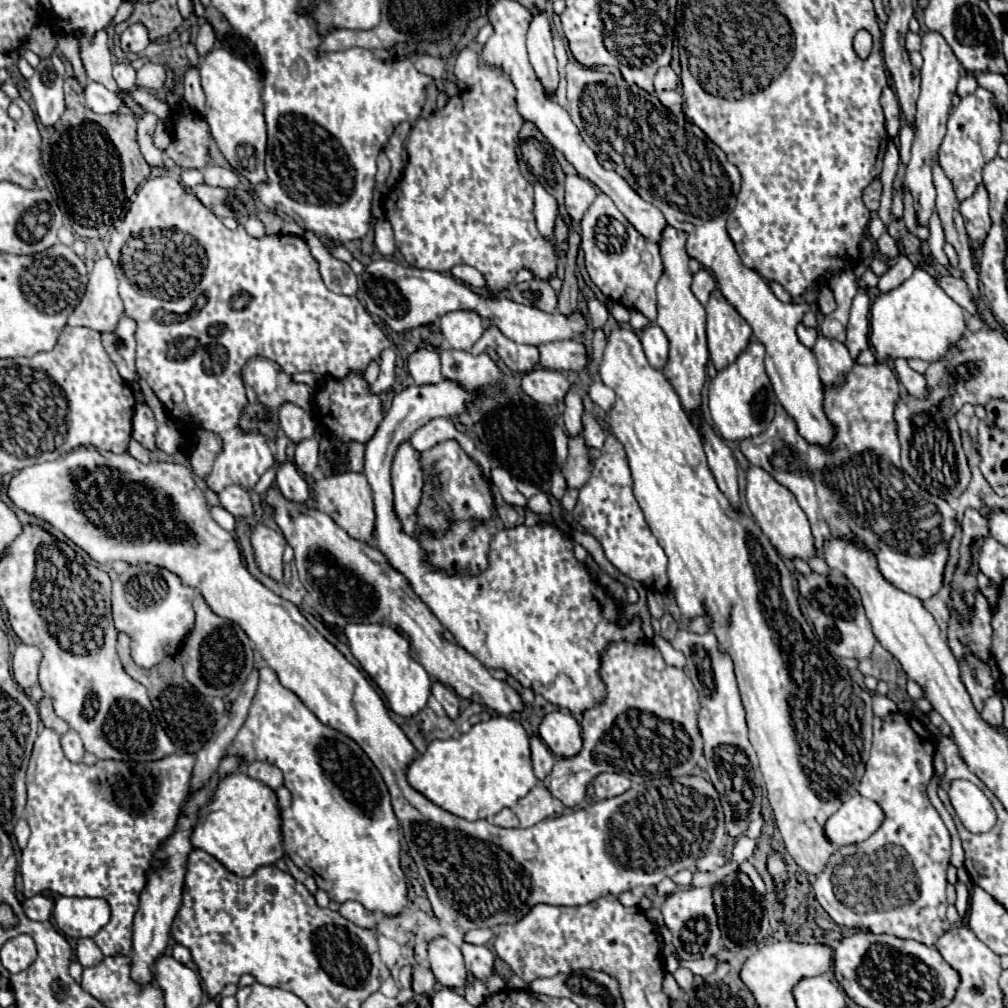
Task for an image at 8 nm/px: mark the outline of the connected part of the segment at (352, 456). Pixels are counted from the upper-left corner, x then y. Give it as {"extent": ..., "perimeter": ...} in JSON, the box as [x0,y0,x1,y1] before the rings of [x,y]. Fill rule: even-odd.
{"extent":[347,442,365,472],"perimeter":[[[347,442],[349,470],[363,472],[363,450],[365,450],[365,444],[361,444],[361,442]]]}

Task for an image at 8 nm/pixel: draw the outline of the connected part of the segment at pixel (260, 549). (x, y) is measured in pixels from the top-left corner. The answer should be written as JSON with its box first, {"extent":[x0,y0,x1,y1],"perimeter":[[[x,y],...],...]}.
{"extent":[251,524,287,580],"perimeter":[[[257,524],[251,534],[251,544],[261,572],[275,580],[283,580],[283,552],[287,545],[283,534],[269,526]]]}

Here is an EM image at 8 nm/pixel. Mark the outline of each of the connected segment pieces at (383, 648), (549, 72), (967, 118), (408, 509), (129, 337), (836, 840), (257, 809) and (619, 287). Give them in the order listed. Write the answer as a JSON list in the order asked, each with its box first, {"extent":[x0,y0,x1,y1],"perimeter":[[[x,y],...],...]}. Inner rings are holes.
[{"extent":[345,624,431,718],"perimeter":[[[347,624],[345,634],[351,654],[359,660],[361,668],[373,678],[373,682],[377,682],[395,714],[409,718],[427,706],[431,694],[429,676],[425,668],[411,658],[409,642],[397,630],[383,624]]]},{"extent":[527,14,559,98],"perimeter":[[[539,14],[531,20],[527,34],[527,50],[531,66],[539,82],[543,84],[545,94],[549,98],[555,98],[559,88],[559,70],[557,70],[557,58],[553,54],[553,38],[547,14]]]},{"extent":[939,88,1001,202],"perimeter":[[[977,88],[973,94],[963,96],[959,106],[953,108],[947,120],[947,134],[939,148],[939,164],[947,174],[947,178],[953,182],[959,202],[975,194],[977,186],[983,184],[983,178],[981,178],[983,166],[997,156],[997,148],[1001,142],[999,120],[1001,116],[999,116],[995,98],[989,90],[983,90],[983,88]]]},{"extent":[391,442,423,534],"perimeter":[[[401,442],[395,450],[391,464],[393,492],[395,492],[395,512],[403,524],[403,530],[415,534],[415,504],[419,504],[423,472],[419,466],[417,450],[409,442]]]},{"extent":[101,314,137,382],"perimeter":[[[127,314],[121,316],[113,332],[101,332],[101,342],[113,364],[117,366],[123,380],[131,382],[137,378],[135,372],[135,330],[137,324]]]},{"extent":[823,794,883,846],"perimeter":[[[855,794],[825,822],[823,830],[831,844],[845,846],[863,842],[881,822],[883,810],[875,802]]]},{"extent":[191,770,283,876],"perimeter":[[[241,770],[223,776],[211,802],[197,814],[197,822],[191,830],[191,844],[193,848],[201,848],[217,858],[237,876],[251,876],[257,868],[275,864],[283,856],[281,816],[277,810],[275,792]]]},{"extent":[581,194,663,322],"perimeter":[[[597,194],[581,220],[581,248],[585,252],[587,272],[593,284],[611,300],[621,302],[629,310],[639,310],[651,322],[657,316],[655,286],[663,274],[663,260],[659,248],[643,238],[627,218],[617,210],[607,194]]]}]

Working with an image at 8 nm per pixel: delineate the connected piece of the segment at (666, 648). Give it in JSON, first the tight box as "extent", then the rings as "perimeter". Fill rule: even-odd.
{"extent":[653,635,686,668],"perimeter":[[[655,635],[653,640],[654,645],[660,650],[666,664],[675,666],[677,668],[684,668],[686,665],[685,655],[675,650],[672,645],[659,635]]]}

